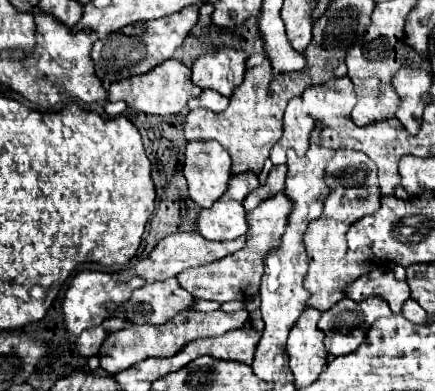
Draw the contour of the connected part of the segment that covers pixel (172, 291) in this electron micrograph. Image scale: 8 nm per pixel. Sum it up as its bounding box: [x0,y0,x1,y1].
[126,278,192,324]

